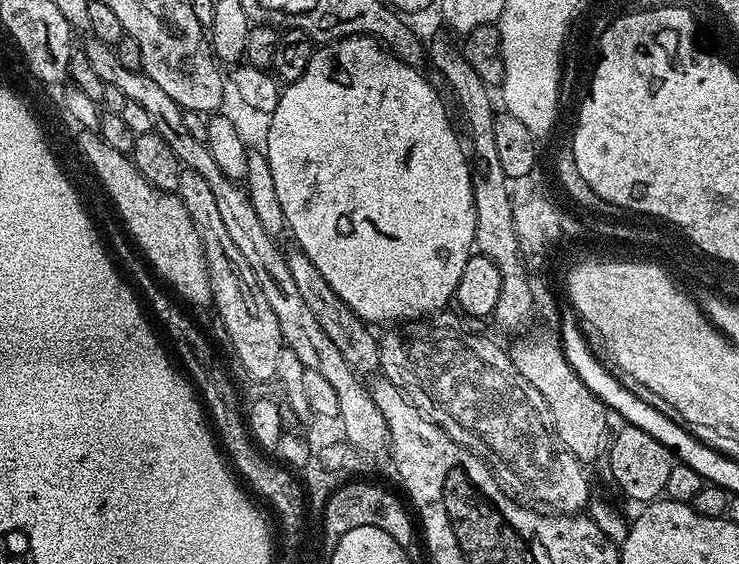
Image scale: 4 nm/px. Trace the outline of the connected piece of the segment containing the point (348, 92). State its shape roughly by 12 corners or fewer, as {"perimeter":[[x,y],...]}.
{"perimeter":[[313,51],[268,121],[295,247],[369,325],[453,303],[472,169],[425,73]]}

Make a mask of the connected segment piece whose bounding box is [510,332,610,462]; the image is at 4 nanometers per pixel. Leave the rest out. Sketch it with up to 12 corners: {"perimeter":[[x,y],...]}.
{"perimeter":[[521,335],[514,366],[582,462],[606,444],[609,409],[574,374],[559,335]]}

